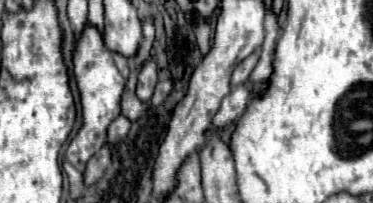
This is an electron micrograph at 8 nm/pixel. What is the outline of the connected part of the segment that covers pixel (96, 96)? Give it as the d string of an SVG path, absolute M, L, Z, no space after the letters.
M86 22L84 30L74 40L72 62L74 62L76 84L78 84L78 90L80 90L82 126L66 148L66 160L70 164L76 164L76 168L82 172L88 158L104 146L106 130L108 130L110 122L120 114L120 96L124 92L126 80L120 76L120 72L118 72L118 68L112 60L112 54L106 50L106 46L102 42L102 34L90 22Z

